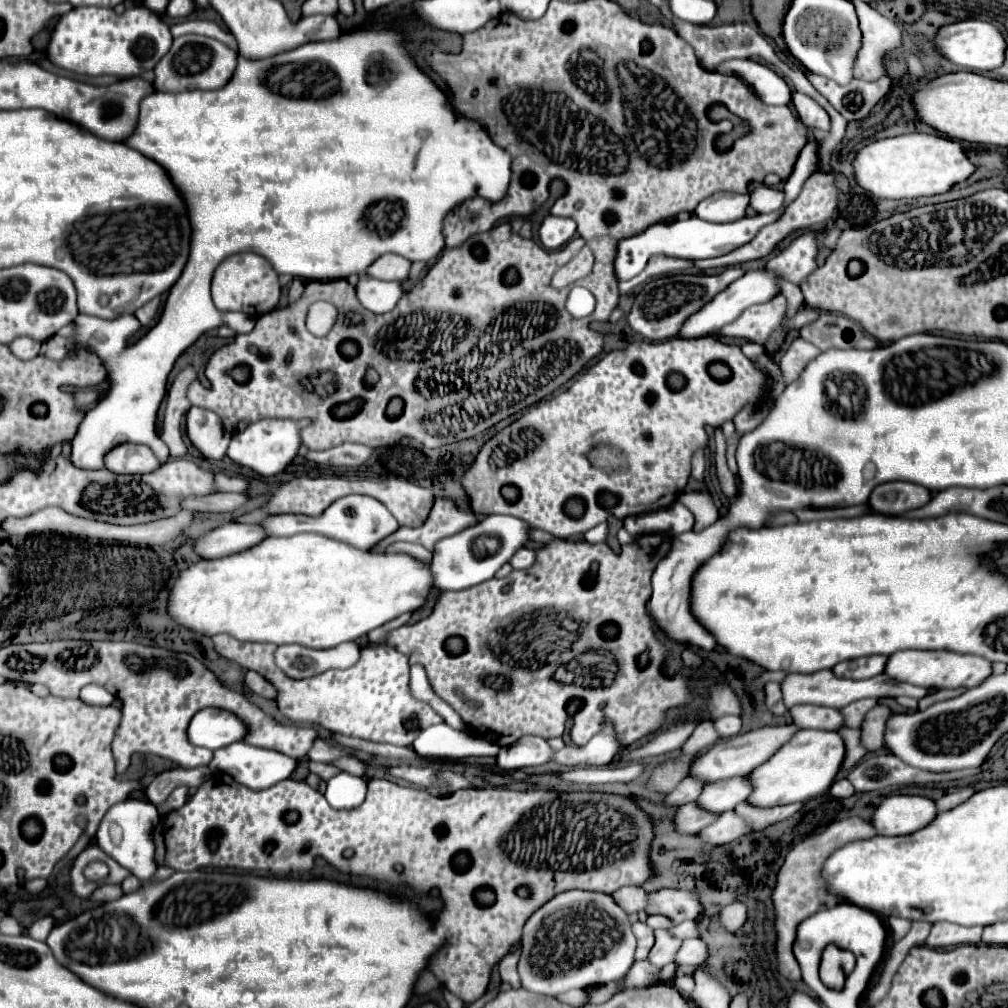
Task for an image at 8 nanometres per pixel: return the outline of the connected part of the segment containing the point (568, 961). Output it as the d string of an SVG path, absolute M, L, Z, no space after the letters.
M565 891L527 919L517 969L523 989L557 997L571 989L591 989L619 981L631 969L633 953L635 935L631 933L631 921L611 895Z

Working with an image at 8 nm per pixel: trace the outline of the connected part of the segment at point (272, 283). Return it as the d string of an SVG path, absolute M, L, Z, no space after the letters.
M241 253L241 255L231 255L215 269L211 295L219 311L243 311L257 319L259 315L275 309L275 305L279 303L281 285L279 285L277 273L263 257L253 253Z

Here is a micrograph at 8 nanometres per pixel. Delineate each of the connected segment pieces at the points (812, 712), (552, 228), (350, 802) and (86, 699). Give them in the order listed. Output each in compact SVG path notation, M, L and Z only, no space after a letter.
M795 705L789 709L793 723L799 729L829 729L835 731L843 725L843 717L837 709L817 705Z
M547 215L539 225L539 241L545 249L559 249L573 239L577 223L571 217Z
M339 773L327 781L325 797L333 809L355 809L365 801L367 781L351 773Z
M85 685L81 689L81 701L87 705L111 705L115 697L101 685Z

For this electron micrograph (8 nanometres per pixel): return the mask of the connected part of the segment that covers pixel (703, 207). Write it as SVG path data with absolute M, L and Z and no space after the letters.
M717 193L701 201L695 209L695 215L711 223L731 223L745 217L747 207L749 207L749 195L743 197L741 193Z

